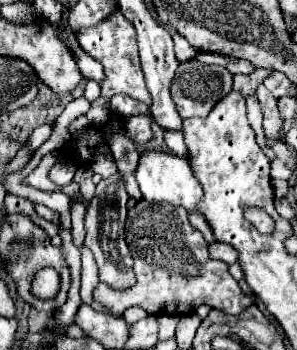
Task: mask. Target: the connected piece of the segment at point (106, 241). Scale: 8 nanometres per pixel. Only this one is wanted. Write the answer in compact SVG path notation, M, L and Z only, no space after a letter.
M121 172L103 178L97 184L95 198L87 204L85 212L85 246L93 252L97 268L99 268L99 280L111 286L113 290L123 290L135 284L135 274L133 274L133 256L131 250L125 242L125 218L127 218L127 192L125 192L125 182Z

